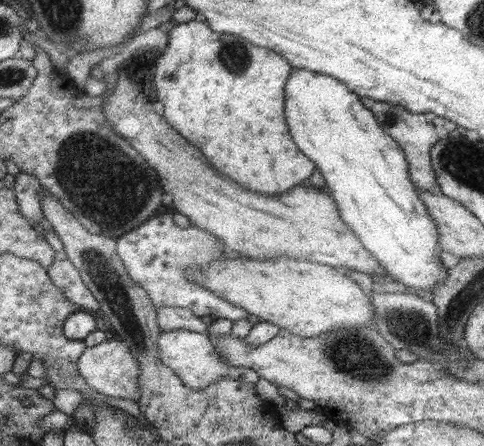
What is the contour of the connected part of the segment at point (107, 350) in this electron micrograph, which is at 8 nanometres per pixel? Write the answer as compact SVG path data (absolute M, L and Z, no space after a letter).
M105 339L99 345L88 347L78 361L78 368L89 387L99 394L131 401L137 401L141 397L138 387L138 361L121 340Z

